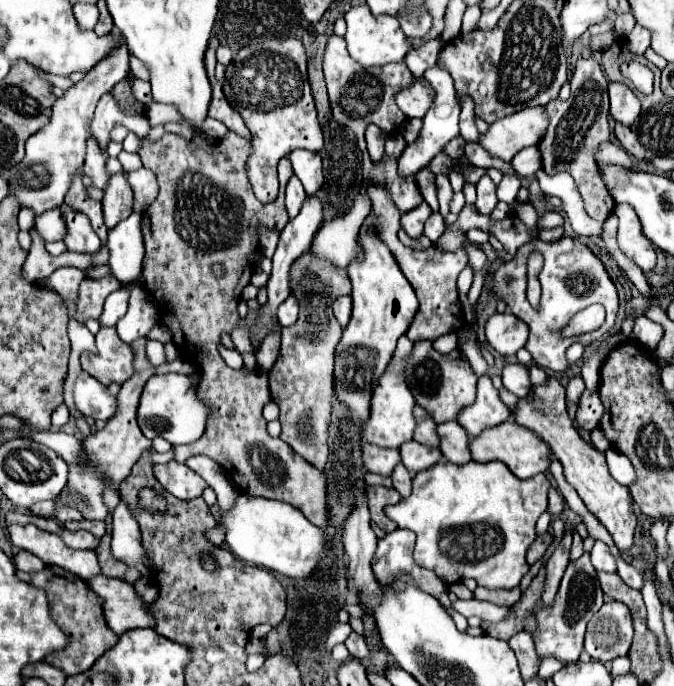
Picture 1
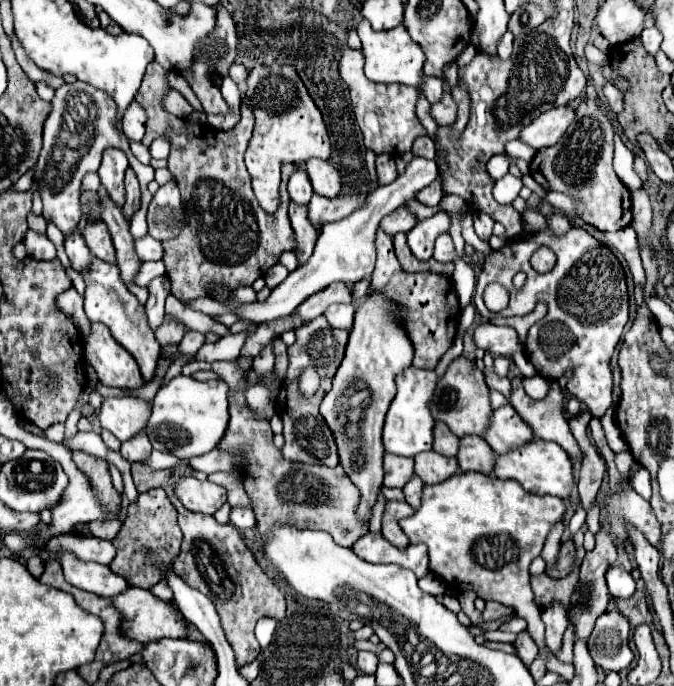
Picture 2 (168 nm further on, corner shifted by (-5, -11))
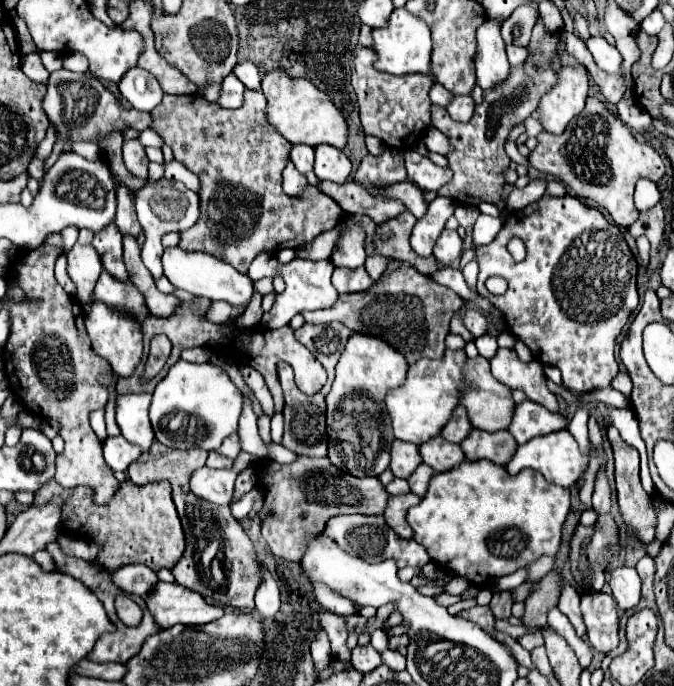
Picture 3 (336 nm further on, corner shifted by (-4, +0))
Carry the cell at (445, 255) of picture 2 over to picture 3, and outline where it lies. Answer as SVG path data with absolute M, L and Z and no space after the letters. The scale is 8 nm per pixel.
M444 229L434 247L434 257L442 265L452 265L462 255L462 239L456 231Z

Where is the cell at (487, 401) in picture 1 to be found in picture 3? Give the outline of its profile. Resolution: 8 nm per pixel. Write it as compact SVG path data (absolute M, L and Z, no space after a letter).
M524 401L524 403L516 405L508 431L522 445L538 435L548 435L552 431L560 431L566 427L568 427L568 419L562 413L552 413L546 407L542 407L540 403Z

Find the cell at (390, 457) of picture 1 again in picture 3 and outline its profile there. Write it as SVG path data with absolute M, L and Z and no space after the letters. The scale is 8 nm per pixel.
M394 441L394 443L392 443L390 469L394 471L396 477L408 479L410 473L412 473L420 463L422 463L422 457L420 457L416 445L404 443L404 441Z

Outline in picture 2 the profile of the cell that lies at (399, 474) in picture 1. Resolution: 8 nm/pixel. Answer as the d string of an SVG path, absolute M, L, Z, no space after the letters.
M413 476L405 486L403 486L403 492L405 492L405 500L409 502L409 506L411 508L419 508L419 504L421 504L421 488L423 488L423 484L421 484L421 478L419 476Z

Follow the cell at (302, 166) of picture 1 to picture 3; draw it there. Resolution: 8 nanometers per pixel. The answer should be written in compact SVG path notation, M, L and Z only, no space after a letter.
M318 145L314 173L322 181L326 179L332 183L346 183L352 173L352 163L340 149L332 145Z

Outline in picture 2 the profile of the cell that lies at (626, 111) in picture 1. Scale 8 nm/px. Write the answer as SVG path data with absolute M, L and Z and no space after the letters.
M605 84L605 86L603 86L603 94L605 94L605 98L607 98L609 108L611 108L615 114L623 112L623 94L621 94L613 84Z

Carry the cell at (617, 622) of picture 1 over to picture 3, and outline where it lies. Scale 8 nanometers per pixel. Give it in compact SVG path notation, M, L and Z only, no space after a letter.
M588 591L582 595L582 615L588 641L596 651L608 653L618 647L618 609L612 595Z

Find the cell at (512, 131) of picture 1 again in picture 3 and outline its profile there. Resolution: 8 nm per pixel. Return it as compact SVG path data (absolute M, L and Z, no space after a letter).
M562 67L556 85L540 101L540 121L550 133L564 133L566 125L584 109L588 97L586 67Z

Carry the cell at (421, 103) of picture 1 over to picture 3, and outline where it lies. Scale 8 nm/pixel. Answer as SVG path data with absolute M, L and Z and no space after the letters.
M454 97L454 99L452 99L452 105L448 105L446 109L448 109L448 113L450 113L450 117L452 117L454 121L466 123L466 121L472 119L474 107L476 107L476 103L474 103L472 97Z

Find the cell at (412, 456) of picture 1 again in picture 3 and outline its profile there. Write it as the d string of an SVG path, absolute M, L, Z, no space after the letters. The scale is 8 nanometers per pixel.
M436 435L430 441L420 445L420 455L426 465L430 465L436 473L448 471L464 461L464 451L460 445L446 441L444 437Z

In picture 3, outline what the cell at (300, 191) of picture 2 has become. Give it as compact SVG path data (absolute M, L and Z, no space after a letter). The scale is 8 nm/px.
M292 145L292 151L290 151L290 159L294 161L296 169L300 173L308 173L312 171L312 163L314 163L314 147L310 145Z

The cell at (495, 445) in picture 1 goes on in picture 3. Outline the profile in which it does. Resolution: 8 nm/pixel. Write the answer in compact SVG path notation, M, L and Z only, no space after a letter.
M564 429L564 431L550 433L550 435L540 435L528 443L520 445L518 451L514 453L512 461L506 465L506 469L510 475L518 475L522 469L534 469L534 471L540 471L544 475L544 479L550 483L556 483L560 487L572 487L584 473L586 465L588 465L588 457L580 453L580 447L578 447L576 439L572 437L572 433L568 429Z

